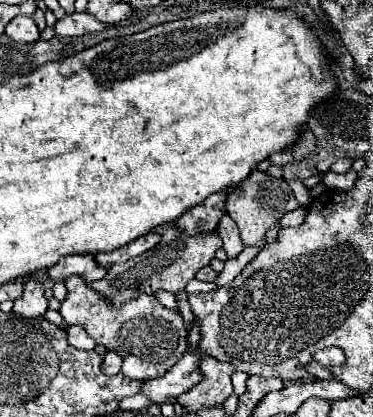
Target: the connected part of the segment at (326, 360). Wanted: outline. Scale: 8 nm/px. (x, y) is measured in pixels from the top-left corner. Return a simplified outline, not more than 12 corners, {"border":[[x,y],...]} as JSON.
{"border":[[329,347],[315,353],[323,365],[343,365],[343,351]]}

